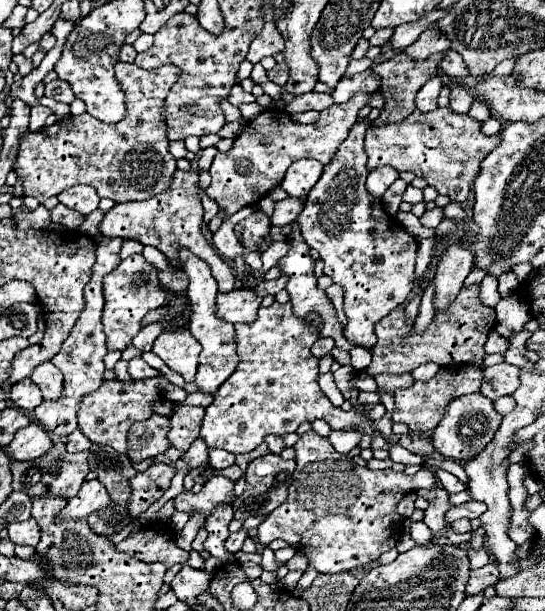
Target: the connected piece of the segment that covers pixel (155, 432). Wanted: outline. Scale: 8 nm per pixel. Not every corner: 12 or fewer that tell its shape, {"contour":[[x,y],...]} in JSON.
{"contour":[[153,415],[129,429],[133,463],[167,451],[169,419]]}

